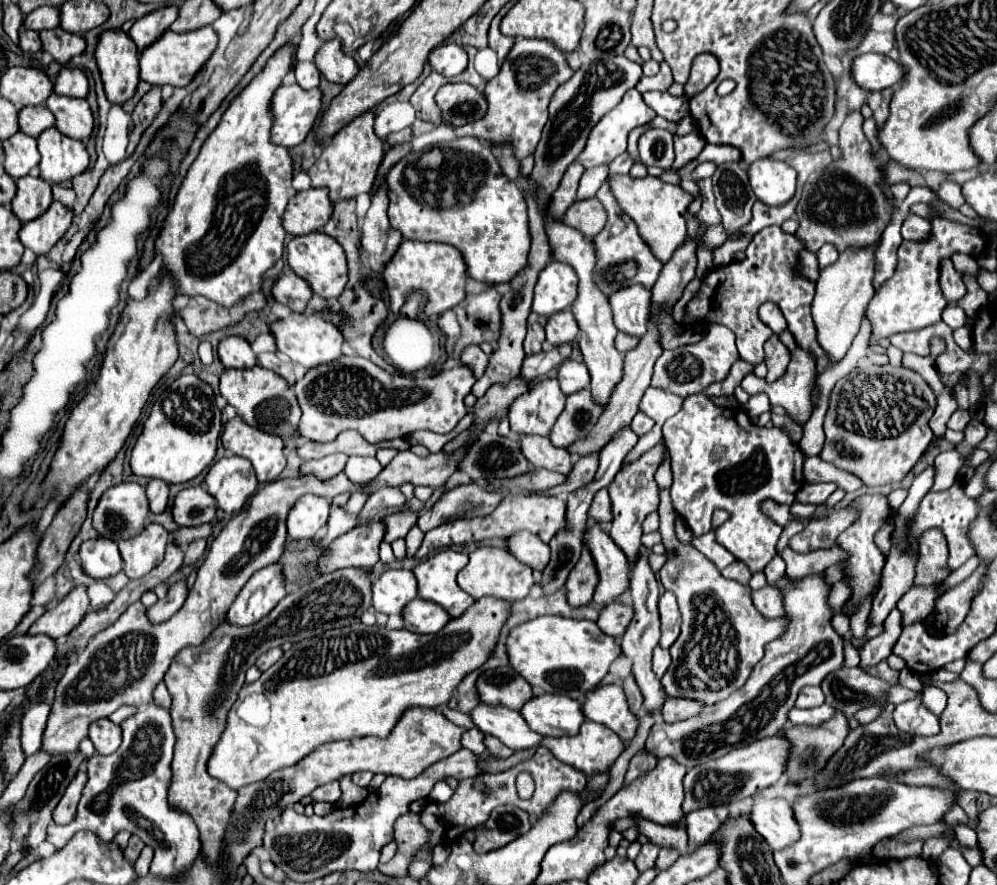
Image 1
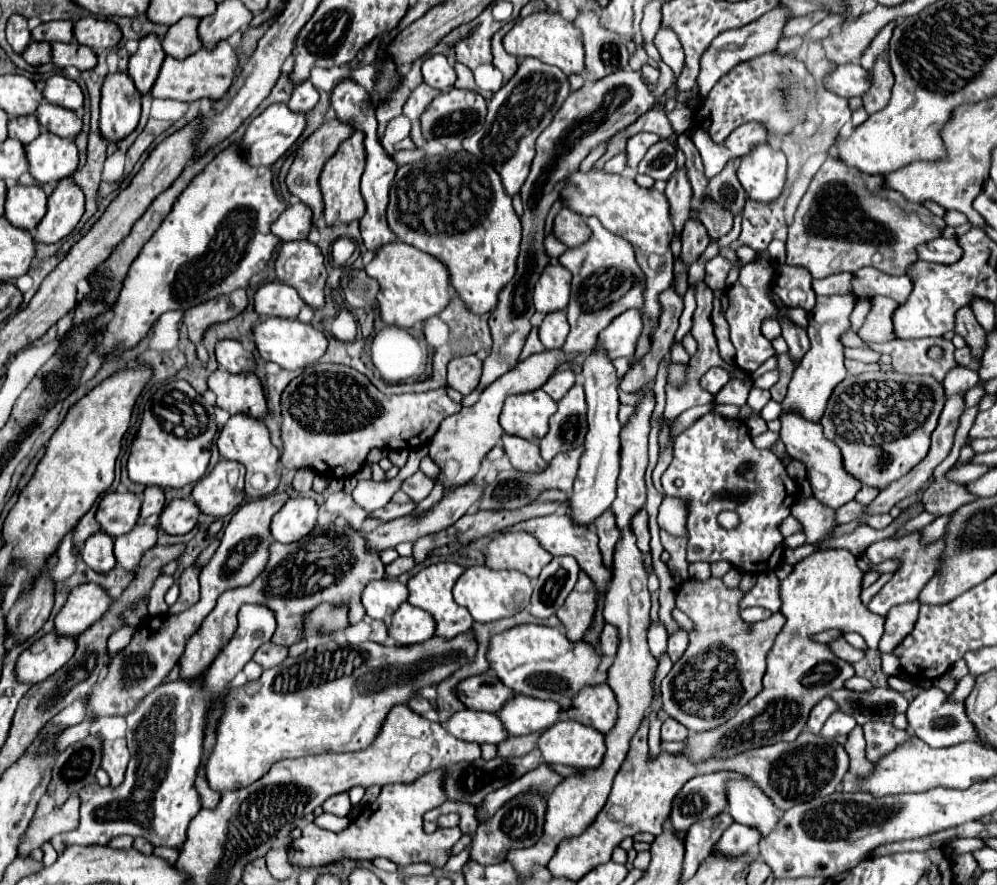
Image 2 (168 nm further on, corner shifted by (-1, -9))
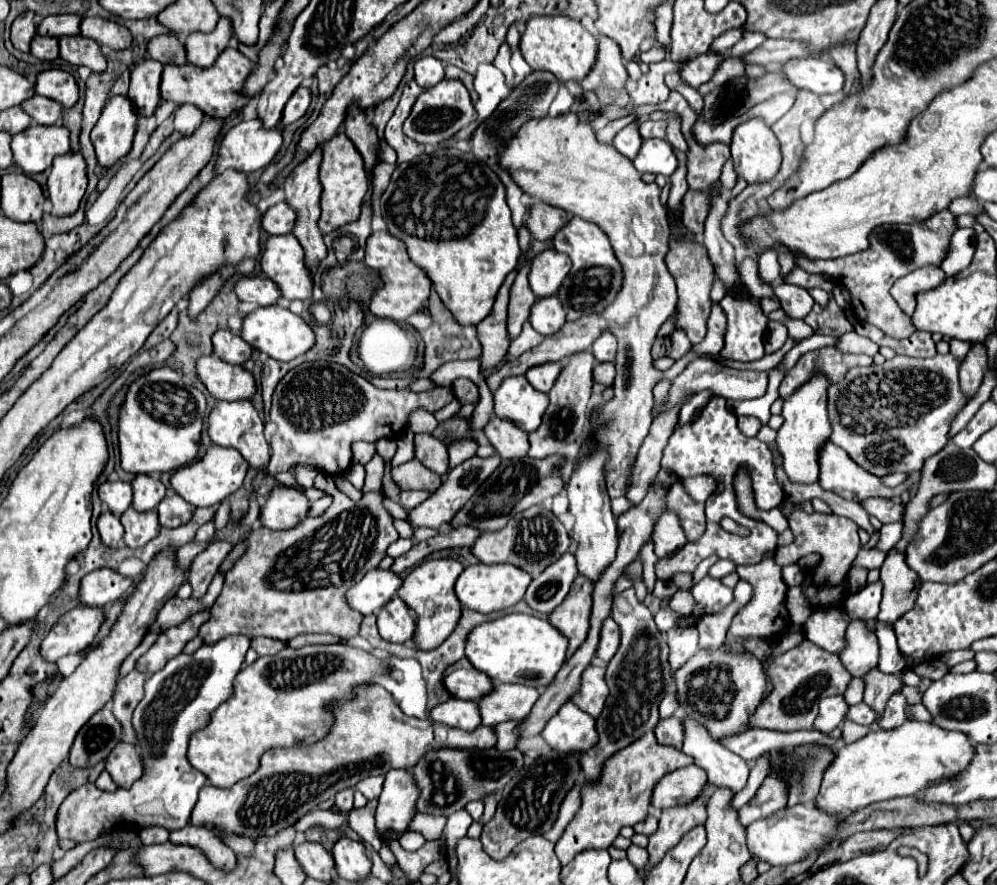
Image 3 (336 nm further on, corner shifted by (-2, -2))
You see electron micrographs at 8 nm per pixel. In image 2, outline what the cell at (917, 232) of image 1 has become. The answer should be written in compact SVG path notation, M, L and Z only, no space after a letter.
M938 237L930 243L924 243L918 247L918 255L922 261L930 261L930 263L940 263L940 265L952 265L956 261L960 261L962 257L962 249L958 247L956 239L944 239Z

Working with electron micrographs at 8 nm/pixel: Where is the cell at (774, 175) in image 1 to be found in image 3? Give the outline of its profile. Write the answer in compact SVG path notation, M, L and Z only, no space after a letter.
M753 118L735 128L731 158L737 176L747 184L769 182L777 176L783 160L775 134L761 118Z

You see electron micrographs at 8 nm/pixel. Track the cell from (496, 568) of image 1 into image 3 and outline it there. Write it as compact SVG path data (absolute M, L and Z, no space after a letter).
M479 562L461 572L461 576L455 582L455 594L465 608L489 614L489 612L507 610L515 606L519 600L523 600L523 594L529 582L531 582L531 576L513 564L481 564Z

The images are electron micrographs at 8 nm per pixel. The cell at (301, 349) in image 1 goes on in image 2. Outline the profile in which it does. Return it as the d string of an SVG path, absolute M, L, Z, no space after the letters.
M268 317L254 327L252 335L254 335L254 343L256 343L260 357L264 361L272 361L272 363L276 363L276 365L280 365L282 369L288 369L288 371L312 365L314 361L318 361L324 355L324 351L328 347L328 341L326 341L322 331L314 329L308 323L300 323L298 319Z

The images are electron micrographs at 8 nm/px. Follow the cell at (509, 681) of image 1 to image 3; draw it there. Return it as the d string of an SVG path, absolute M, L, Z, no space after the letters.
M467 658L449 668L455 670L443 678L443 684L451 692L451 696L461 700L479 700L483 698L483 694L489 694L489 690L493 690L491 678L487 678L487 674L483 674L481 670L475 670L467 662Z

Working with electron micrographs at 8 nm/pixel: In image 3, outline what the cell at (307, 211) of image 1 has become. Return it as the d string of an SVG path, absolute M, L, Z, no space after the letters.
M287 202L275 204L263 214L261 224L263 224L263 230L271 236L289 234L295 228L295 210L291 210L291 206L287 206Z

